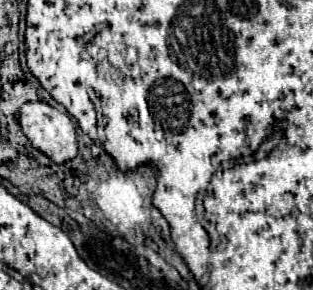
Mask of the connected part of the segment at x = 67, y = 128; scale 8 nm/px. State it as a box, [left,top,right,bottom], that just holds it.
[19,101,77,163]

